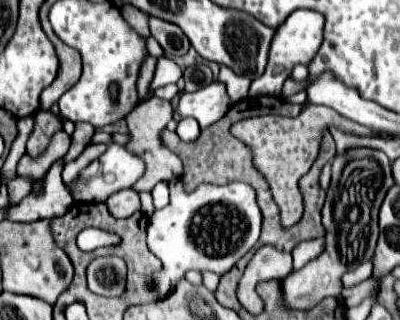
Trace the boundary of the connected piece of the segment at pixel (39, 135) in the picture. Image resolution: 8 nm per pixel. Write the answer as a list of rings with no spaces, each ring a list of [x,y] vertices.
[[[37,111],[35,113],[35,129],[27,143],[27,153],[31,153],[31,157],[35,157],[41,151],[45,151],[51,135],[59,129],[61,129],[61,121],[57,119],[57,115],[53,115],[51,111]]]

